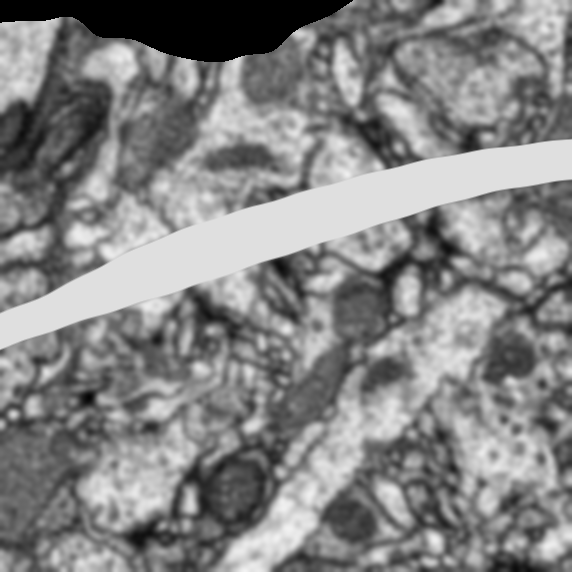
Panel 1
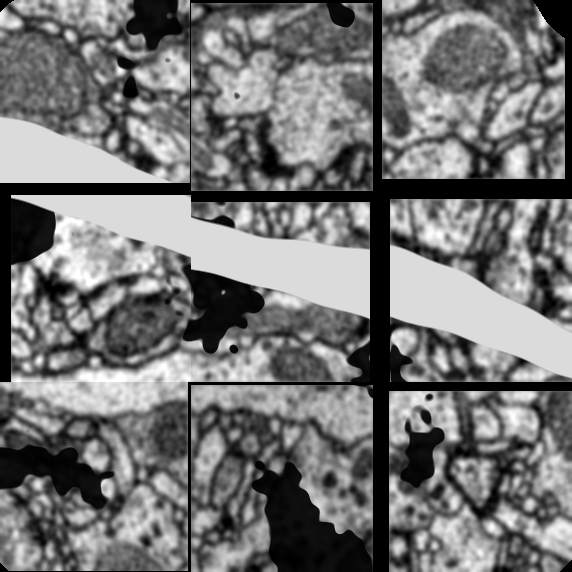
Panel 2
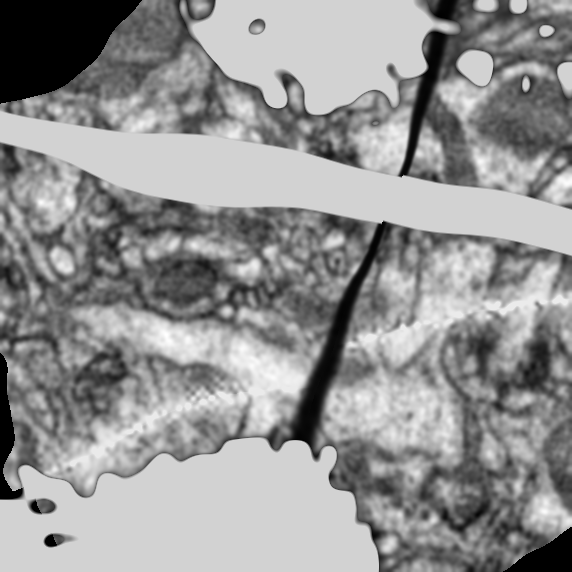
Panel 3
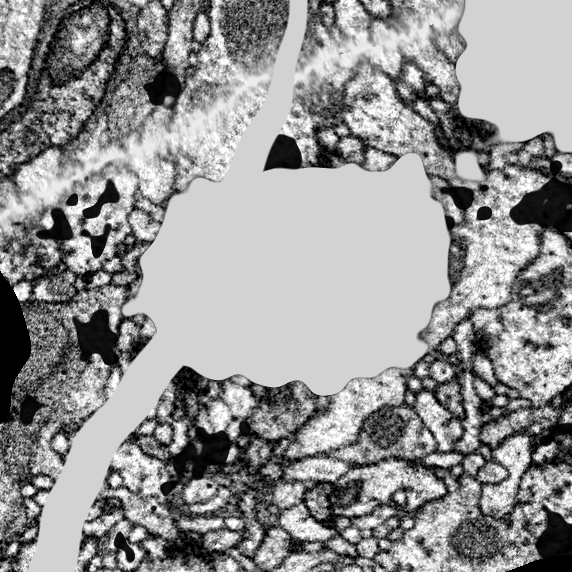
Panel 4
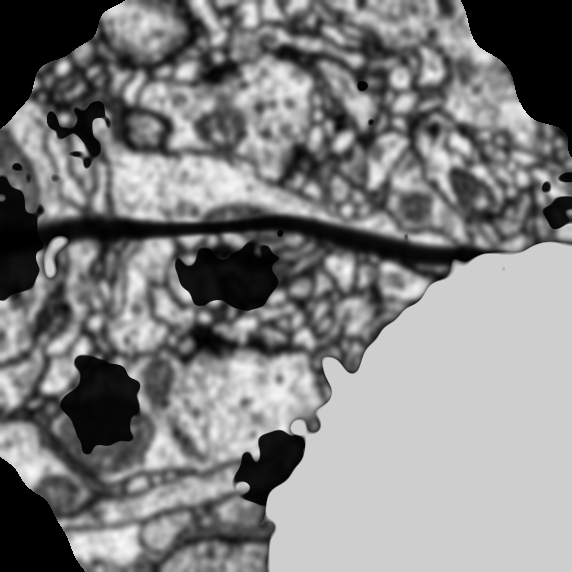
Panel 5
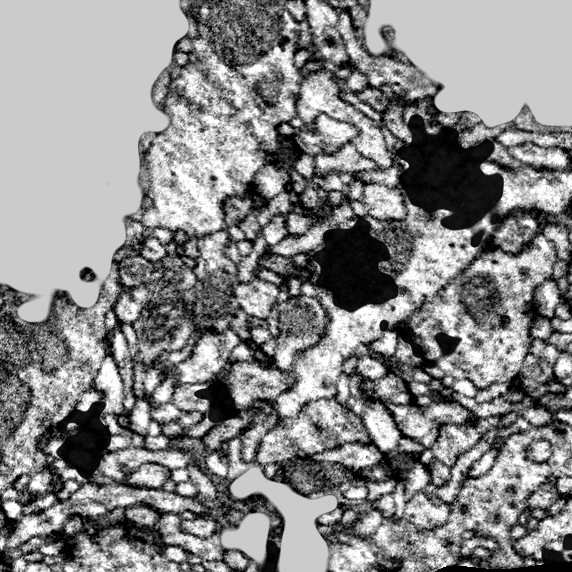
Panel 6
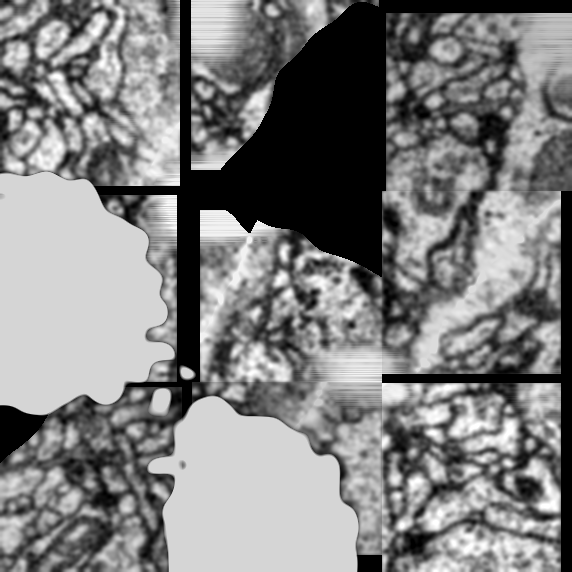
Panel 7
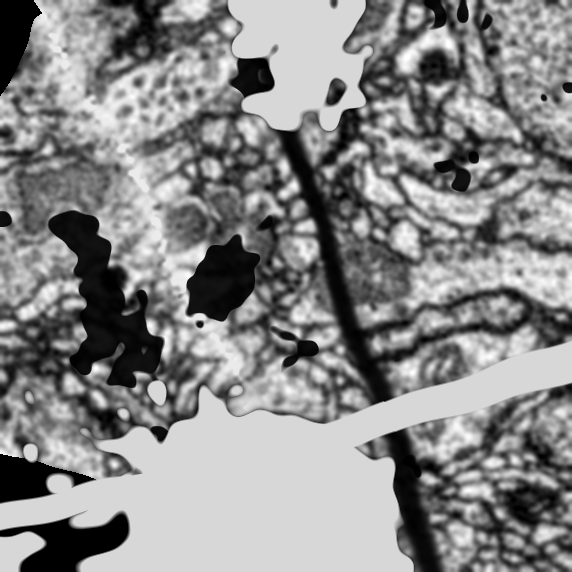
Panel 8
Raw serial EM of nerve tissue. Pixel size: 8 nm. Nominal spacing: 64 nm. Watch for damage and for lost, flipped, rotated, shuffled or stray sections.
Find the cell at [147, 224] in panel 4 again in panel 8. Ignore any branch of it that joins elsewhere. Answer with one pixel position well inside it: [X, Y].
[212, 132]

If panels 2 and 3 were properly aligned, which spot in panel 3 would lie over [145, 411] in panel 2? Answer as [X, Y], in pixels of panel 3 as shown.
[183, 363]

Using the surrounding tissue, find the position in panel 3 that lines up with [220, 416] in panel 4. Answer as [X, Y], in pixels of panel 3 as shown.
[141, 247]

